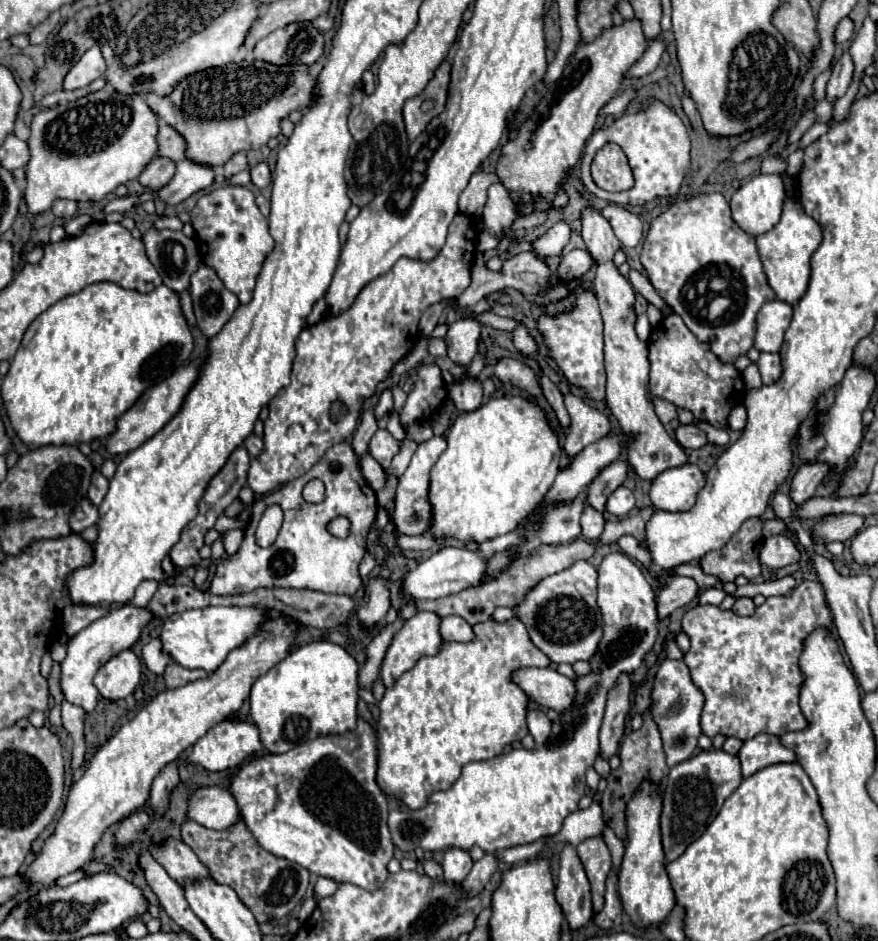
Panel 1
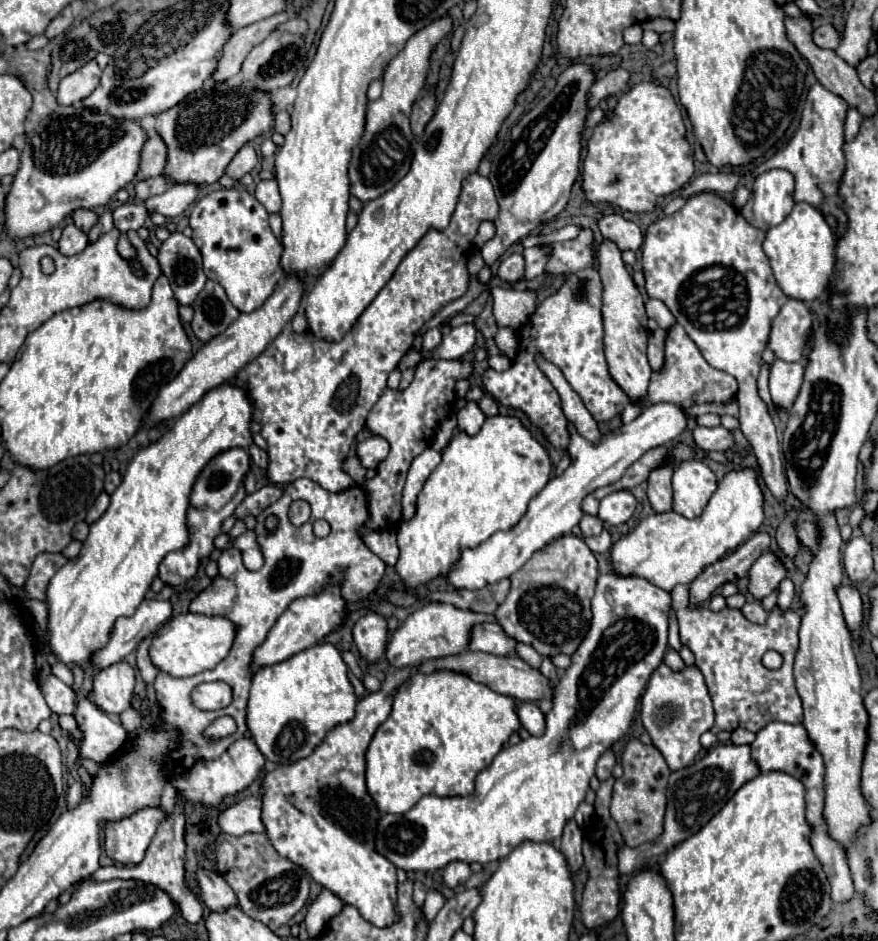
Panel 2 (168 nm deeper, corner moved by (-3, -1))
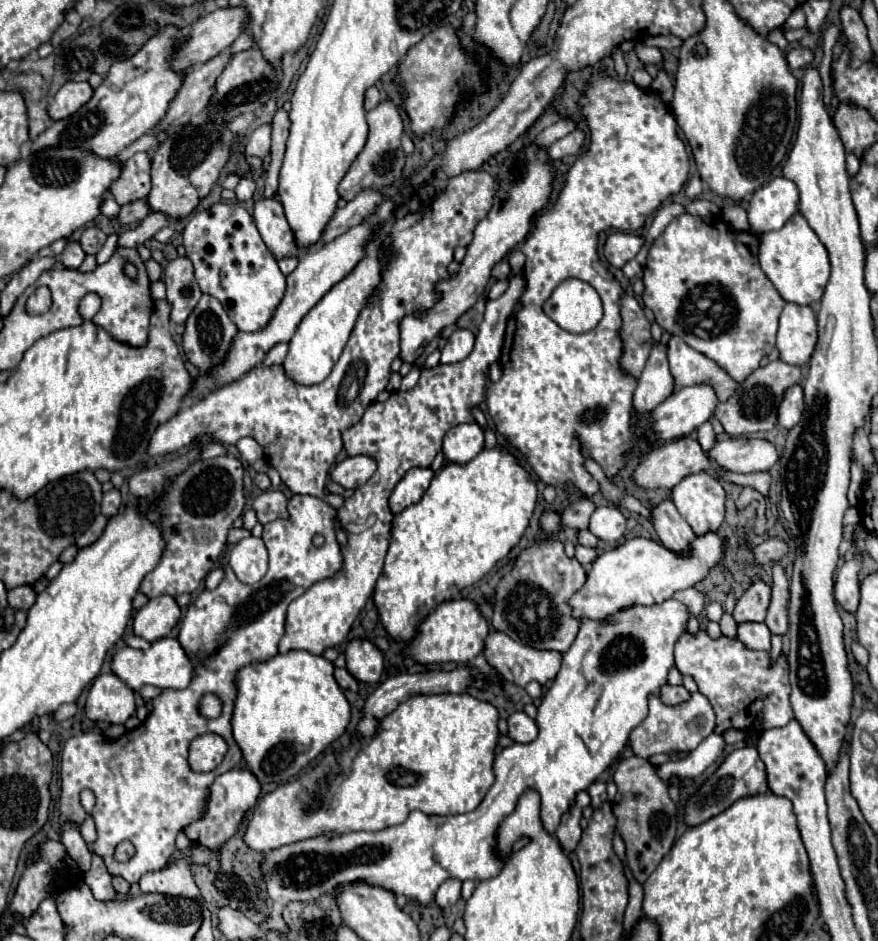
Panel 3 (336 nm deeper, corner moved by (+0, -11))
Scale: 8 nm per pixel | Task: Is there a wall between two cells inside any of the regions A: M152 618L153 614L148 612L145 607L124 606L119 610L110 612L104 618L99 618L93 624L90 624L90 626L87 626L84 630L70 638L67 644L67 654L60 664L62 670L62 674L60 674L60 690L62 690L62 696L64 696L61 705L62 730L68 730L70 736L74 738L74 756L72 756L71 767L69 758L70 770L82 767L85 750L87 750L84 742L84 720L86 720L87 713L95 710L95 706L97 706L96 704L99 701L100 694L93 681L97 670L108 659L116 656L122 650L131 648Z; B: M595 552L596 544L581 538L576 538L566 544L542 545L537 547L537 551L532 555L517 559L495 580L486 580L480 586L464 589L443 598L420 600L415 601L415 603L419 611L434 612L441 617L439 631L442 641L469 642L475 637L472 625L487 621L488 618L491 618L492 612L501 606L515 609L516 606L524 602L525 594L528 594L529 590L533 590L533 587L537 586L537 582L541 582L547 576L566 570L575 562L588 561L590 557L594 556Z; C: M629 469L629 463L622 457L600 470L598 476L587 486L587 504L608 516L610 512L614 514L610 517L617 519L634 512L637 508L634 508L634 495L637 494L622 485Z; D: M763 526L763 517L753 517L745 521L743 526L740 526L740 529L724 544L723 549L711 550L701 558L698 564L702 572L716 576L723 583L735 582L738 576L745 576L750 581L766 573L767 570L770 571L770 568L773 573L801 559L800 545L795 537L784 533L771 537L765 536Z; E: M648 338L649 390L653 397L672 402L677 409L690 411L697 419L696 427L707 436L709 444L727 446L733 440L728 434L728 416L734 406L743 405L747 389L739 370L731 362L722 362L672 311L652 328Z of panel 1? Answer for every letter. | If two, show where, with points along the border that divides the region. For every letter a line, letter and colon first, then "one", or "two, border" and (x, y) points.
A: two, border (64, 700), (66, 699), (78, 705), (86, 713)
B: two, border (441, 617), (457, 615), (471, 625)
C: two, border (621, 485), (605, 501), (604, 510), (606, 513)
D: two, border (766, 536), (759, 551), (759, 561), (766, 570)
E: two, border (698, 421), (704, 420), (715, 427), (725, 429)

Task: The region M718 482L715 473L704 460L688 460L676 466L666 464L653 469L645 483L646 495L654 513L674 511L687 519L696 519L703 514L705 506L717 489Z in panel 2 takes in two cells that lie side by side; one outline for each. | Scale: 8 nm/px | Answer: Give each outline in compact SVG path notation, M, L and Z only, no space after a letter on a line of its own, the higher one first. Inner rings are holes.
M688 460L674 466L672 476L673 510L687 519L696 519L710 501L718 478L704 460Z
M674 466L658 467L647 478L646 495L654 513L670 513L673 510L672 476Z

